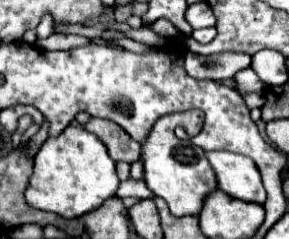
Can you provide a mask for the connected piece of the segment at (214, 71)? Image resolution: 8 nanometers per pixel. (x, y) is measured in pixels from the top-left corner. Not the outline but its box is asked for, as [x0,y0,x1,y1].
[185,52,251,80]

